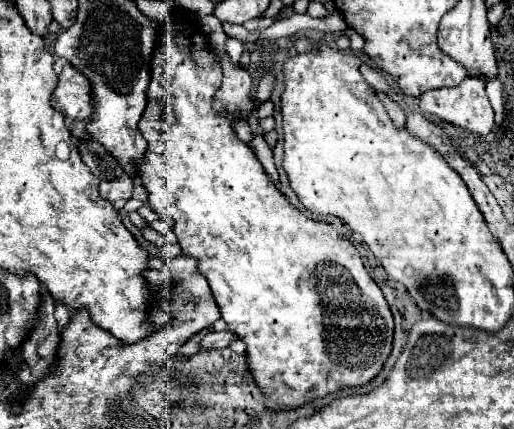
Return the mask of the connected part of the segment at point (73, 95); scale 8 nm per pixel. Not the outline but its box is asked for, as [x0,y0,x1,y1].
[51,64,93,120]

